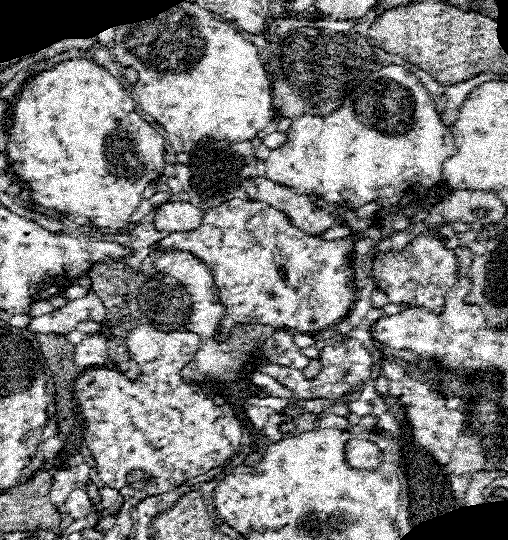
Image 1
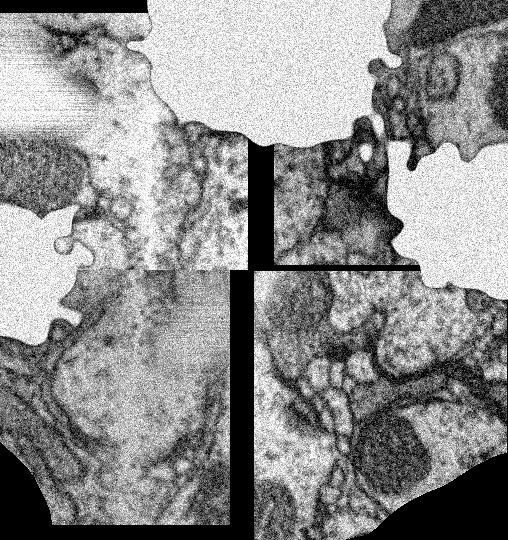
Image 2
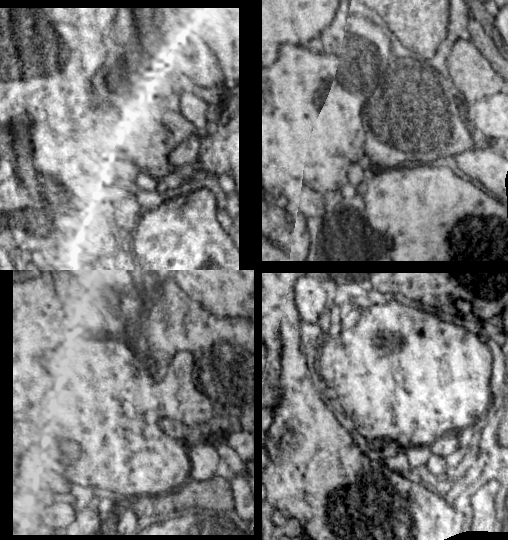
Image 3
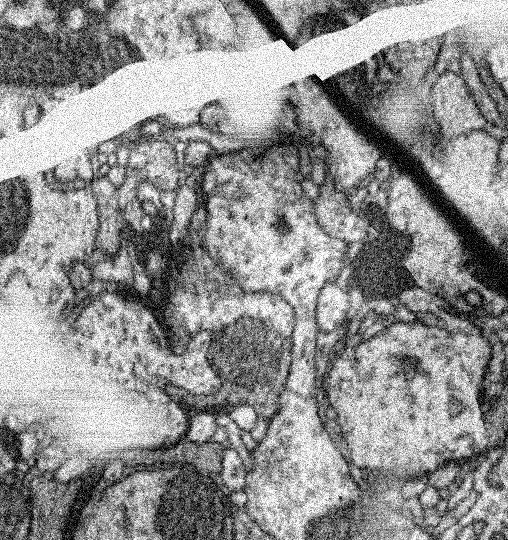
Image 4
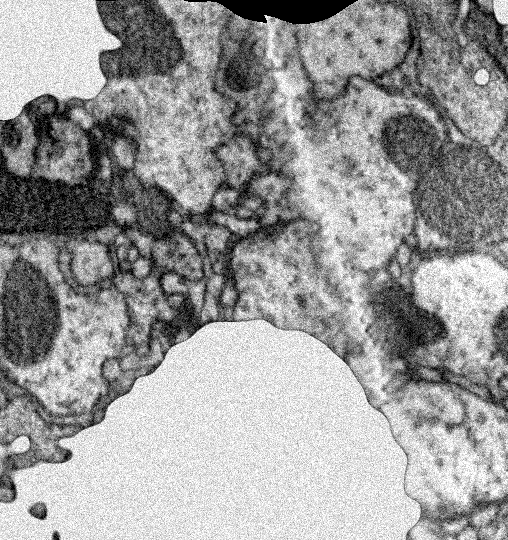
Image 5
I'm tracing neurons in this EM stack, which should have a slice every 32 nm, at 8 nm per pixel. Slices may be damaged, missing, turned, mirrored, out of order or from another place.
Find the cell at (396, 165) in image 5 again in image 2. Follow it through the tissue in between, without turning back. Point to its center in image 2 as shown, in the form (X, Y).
(107, 99)

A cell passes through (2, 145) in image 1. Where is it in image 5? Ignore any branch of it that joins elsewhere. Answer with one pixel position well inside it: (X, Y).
(483, 517)

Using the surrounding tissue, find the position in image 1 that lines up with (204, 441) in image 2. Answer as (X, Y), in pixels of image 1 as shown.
(22, 205)

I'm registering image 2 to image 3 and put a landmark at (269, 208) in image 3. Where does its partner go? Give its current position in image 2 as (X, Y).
(179, 187)

